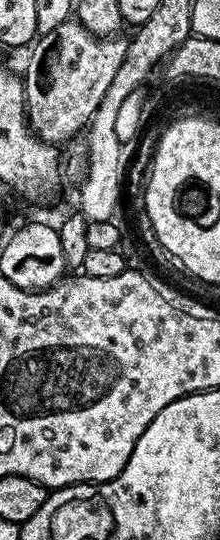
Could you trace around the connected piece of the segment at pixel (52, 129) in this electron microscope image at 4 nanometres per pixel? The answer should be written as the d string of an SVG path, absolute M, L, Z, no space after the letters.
M76 20L57 25L52 32L41 35L29 47L24 89L26 120L30 129L44 142L62 144L65 138L85 131L96 112L108 84L124 62L127 39L122 36L97 38Z

